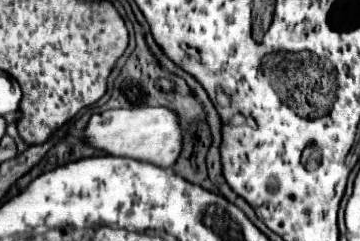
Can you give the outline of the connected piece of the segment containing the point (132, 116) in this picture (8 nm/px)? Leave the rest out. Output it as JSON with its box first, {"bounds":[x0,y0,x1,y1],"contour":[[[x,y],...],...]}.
{"bounds":[81,107,181,167],"contour":[[[135,107],[135,109],[113,109],[95,113],[81,139],[85,145],[105,151],[107,155],[125,155],[133,159],[143,159],[159,167],[171,167],[181,153],[181,129],[177,117],[165,107]]]}

